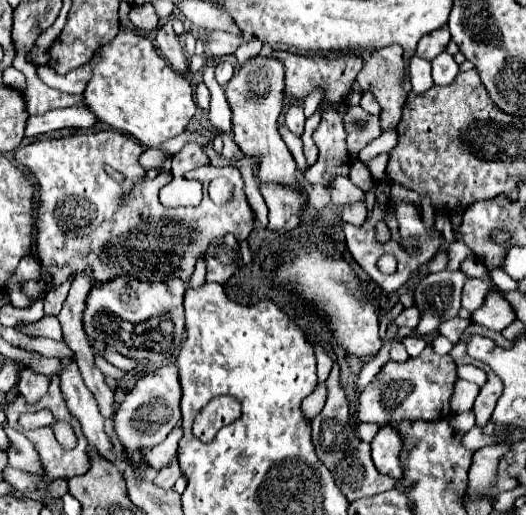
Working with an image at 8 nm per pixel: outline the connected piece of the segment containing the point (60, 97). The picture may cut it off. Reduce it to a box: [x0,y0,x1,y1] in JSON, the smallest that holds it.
[22,63,88,115]

